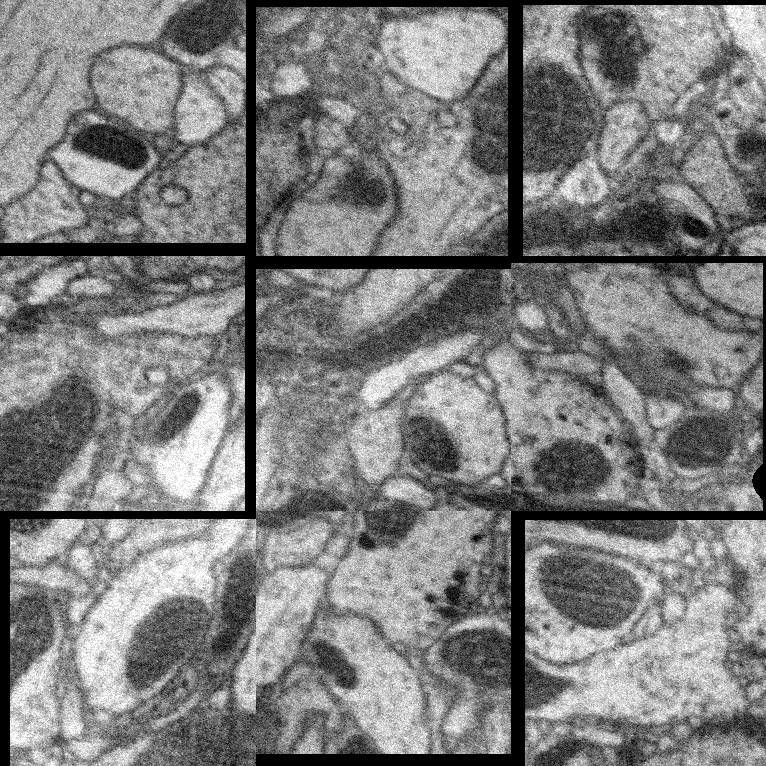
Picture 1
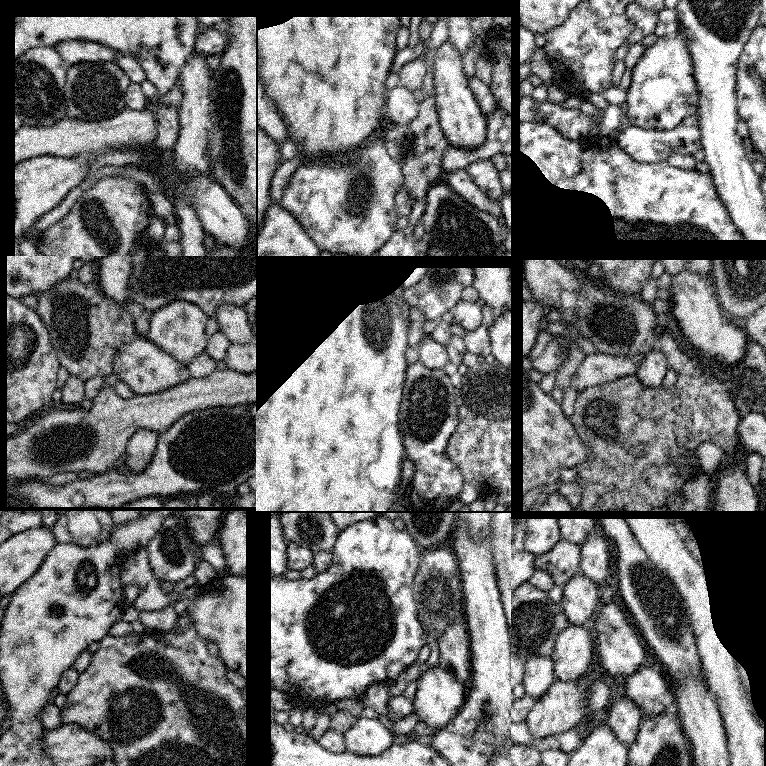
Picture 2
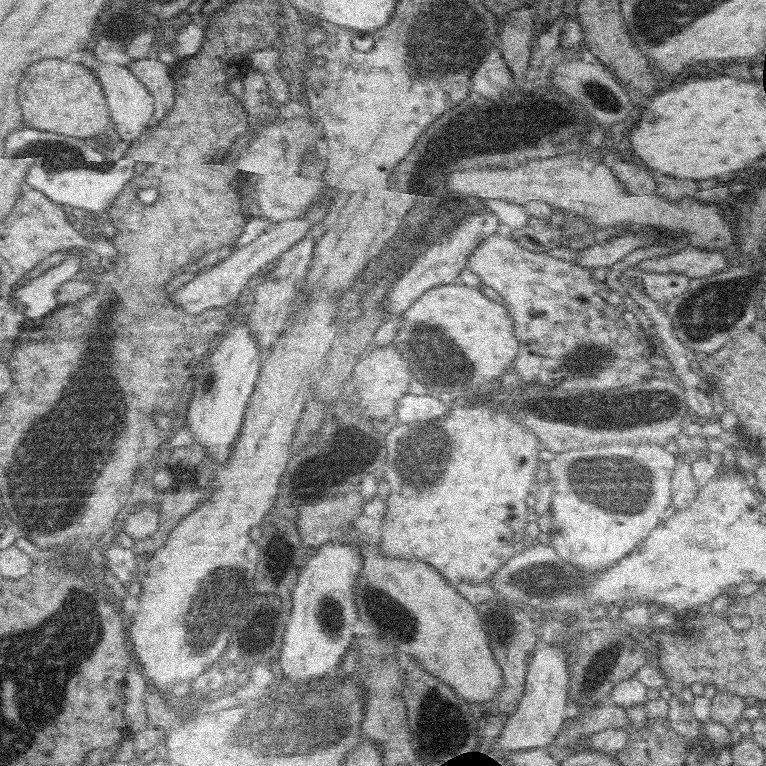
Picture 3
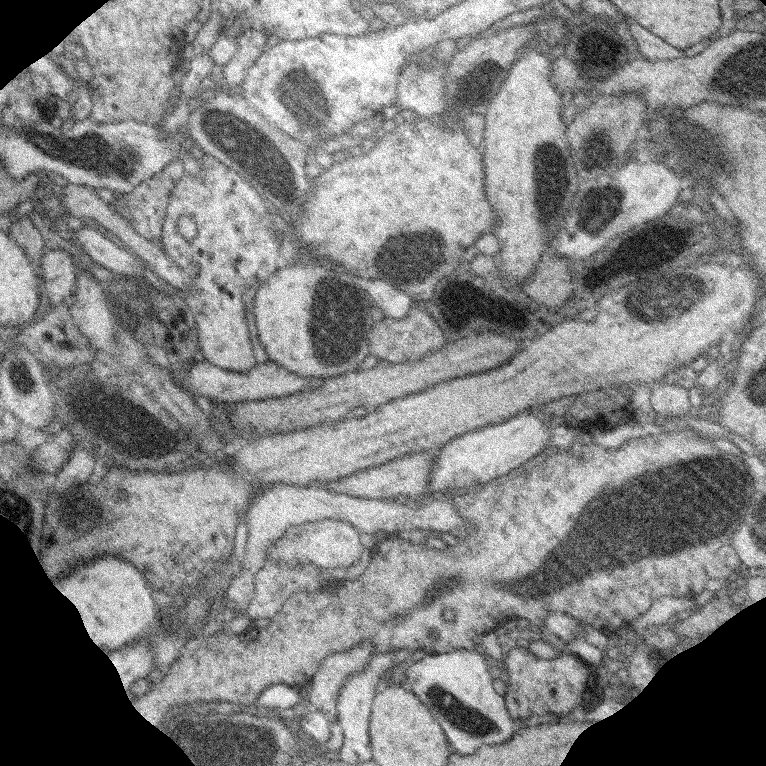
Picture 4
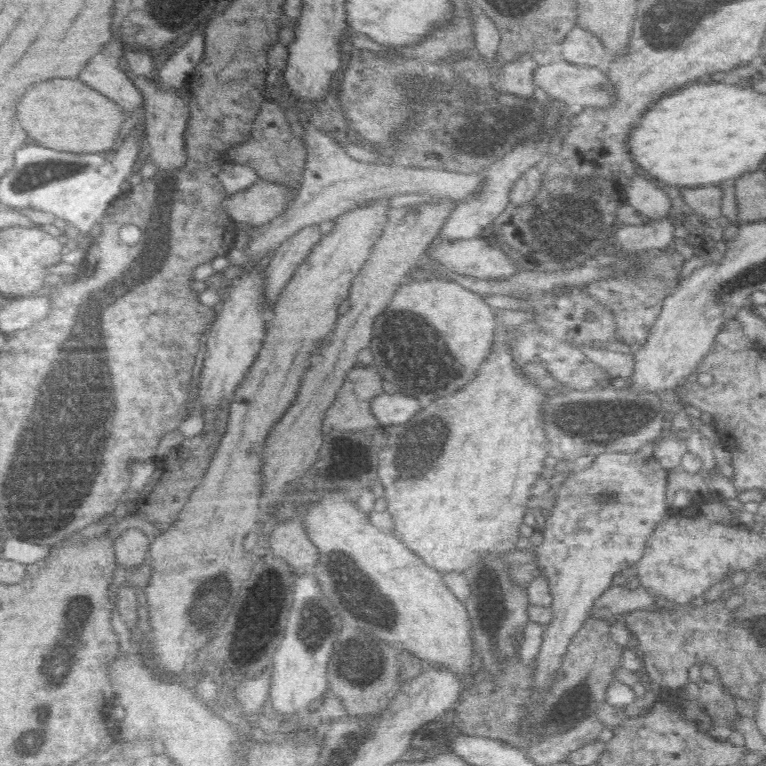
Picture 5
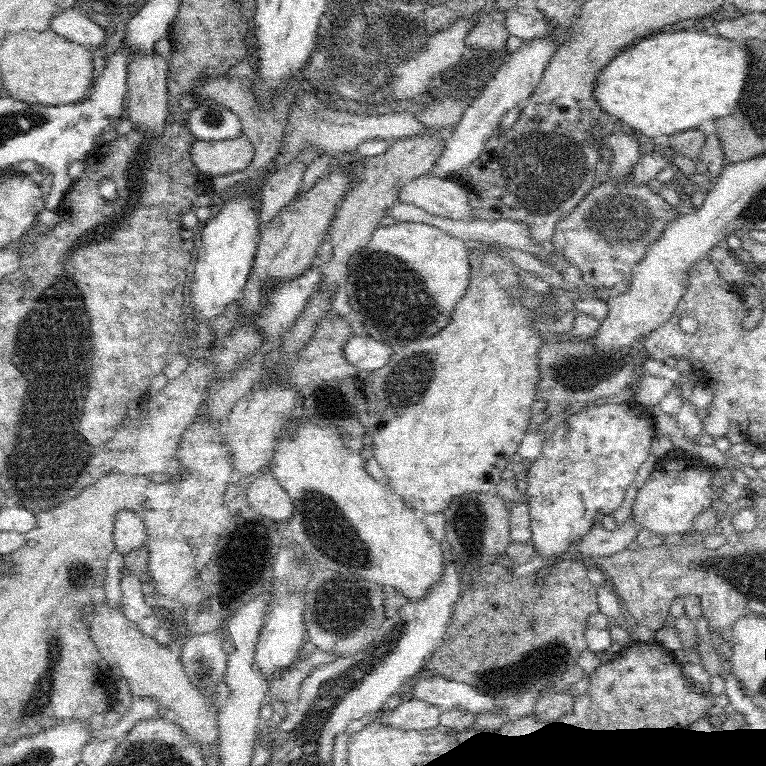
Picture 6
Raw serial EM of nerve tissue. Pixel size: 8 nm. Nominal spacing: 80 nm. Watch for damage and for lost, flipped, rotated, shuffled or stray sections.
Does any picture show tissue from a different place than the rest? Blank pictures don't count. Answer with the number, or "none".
2

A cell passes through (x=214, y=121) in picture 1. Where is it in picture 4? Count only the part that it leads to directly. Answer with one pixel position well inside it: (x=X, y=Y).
(x=354, y=706)

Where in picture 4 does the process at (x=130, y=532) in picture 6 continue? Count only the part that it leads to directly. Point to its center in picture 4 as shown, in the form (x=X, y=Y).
(x=668, y=399)

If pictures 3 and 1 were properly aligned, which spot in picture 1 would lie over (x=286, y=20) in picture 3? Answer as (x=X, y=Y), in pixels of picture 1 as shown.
(x=374, y=77)

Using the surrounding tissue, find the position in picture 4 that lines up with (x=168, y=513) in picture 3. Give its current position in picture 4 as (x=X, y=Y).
(x=639, y=391)

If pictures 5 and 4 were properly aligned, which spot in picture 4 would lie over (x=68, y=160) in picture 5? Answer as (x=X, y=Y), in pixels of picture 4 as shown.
(x=442, y=713)

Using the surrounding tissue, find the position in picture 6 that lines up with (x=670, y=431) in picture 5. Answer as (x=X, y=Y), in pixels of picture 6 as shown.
(x=650, y=377)

